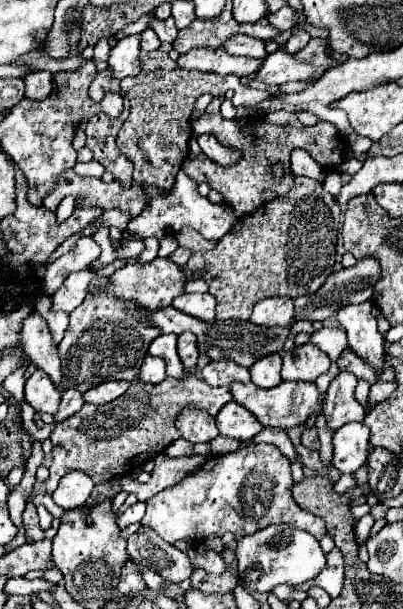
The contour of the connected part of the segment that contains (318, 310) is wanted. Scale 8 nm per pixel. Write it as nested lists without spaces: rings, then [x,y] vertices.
[[[367,256],[367,258],[361,258],[357,260],[355,266],[351,268],[341,268],[339,272],[333,272],[327,282],[321,286],[321,290],[317,290],[317,294],[313,294],[311,298],[309,296],[303,296],[299,298],[299,304],[297,304],[297,318],[311,318],[311,320],[325,320],[333,314],[337,314],[337,308],[343,308],[345,304],[359,304],[359,302],[365,302],[373,296],[373,288],[375,284],[379,282],[381,278],[381,266],[379,266],[379,260],[373,258],[373,256]]]

